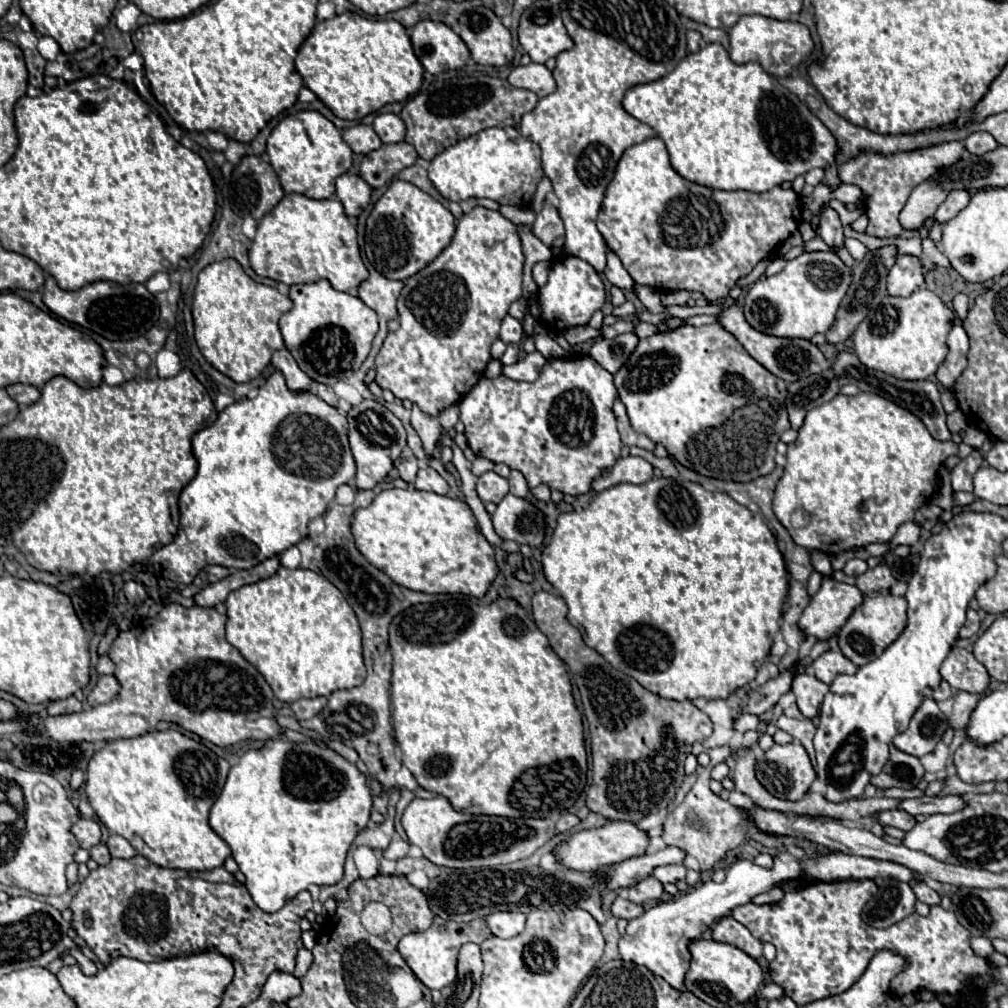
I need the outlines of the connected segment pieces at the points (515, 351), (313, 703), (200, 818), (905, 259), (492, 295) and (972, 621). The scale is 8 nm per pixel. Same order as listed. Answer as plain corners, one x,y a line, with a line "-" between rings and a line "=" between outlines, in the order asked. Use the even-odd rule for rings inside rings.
519,343
507,345
507,351
505,351
503,357
499,359
501,365
511,365
511,363
515,363
515,361
519,359
519,353
521,353
521,345
519,345
=
315,697
315,699
299,699
291,703
289,707
295,713
295,717
301,721
301,719
311,719
313,715
317,715
325,703
327,703
325,697
=
175,729
151,731
133,739
107,741
105,747
89,759
85,793
101,823
111,833
125,837
135,847
135,851
147,857
151,863
183,871
211,871
221,867
223,861
231,855
227,843
219,839
219,835
215,835
207,823
209,809
219,797
227,773
229,763
217,757
203,743
197,743
195,739
185,737
=
901,255
889,271
889,279
887,279
889,295
907,297
923,285
925,285
925,277
923,277
923,265
919,257
=
473,207
457,221
457,231
451,243
441,255
425,269
405,281
399,295
397,309
401,327
389,333
377,355
377,377
381,389
393,391
397,399
409,399
419,405
431,417
467,395
473,385
483,377
487,363
491,361
491,343
499,337
499,327
509,311
509,305
521,297
523,277
523,251
517,235
517,227
505,219
499,211
485,207
=
969,609
967,611
967,623
959,631
959,637
973,637
977,631
979,631
979,615
977,615
977,611

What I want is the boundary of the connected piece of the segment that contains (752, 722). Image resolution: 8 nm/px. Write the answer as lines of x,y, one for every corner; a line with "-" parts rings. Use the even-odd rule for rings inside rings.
743,713
735,719
735,731
745,733
745,731
756,730
757,722
760,722
760,720
756,715

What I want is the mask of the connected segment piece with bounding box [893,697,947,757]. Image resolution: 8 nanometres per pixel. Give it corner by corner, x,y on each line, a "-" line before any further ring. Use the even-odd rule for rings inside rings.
927,697
921,707
911,717
911,723
905,731
895,735
893,745
909,755
923,757
935,749
947,729
947,717
941,713
939,705

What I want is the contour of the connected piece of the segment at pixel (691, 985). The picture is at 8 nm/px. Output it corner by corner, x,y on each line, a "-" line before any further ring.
703,937
693,939
687,947
691,951
691,963
685,975
685,989
691,991
695,997
711,1007
731,1007
737,1003
745,1003
757,995
757,989
763,983
763,971
753,957
729,943
719,943

